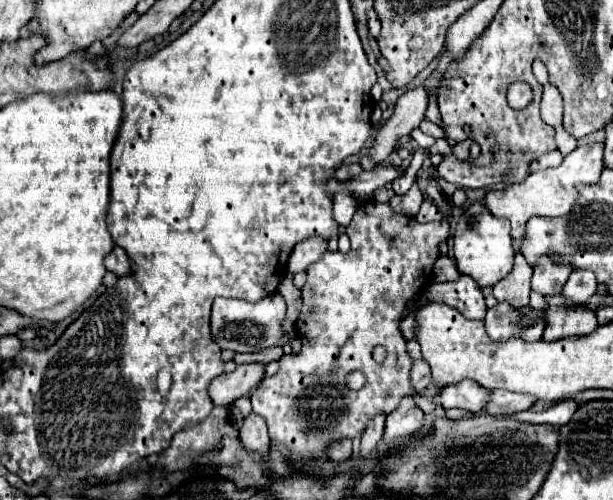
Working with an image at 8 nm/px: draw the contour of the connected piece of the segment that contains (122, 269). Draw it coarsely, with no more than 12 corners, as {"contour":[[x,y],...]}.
{"contour":[[115,246],[105,256],[105,268],[117,276],[129,274],[125,250]]}

